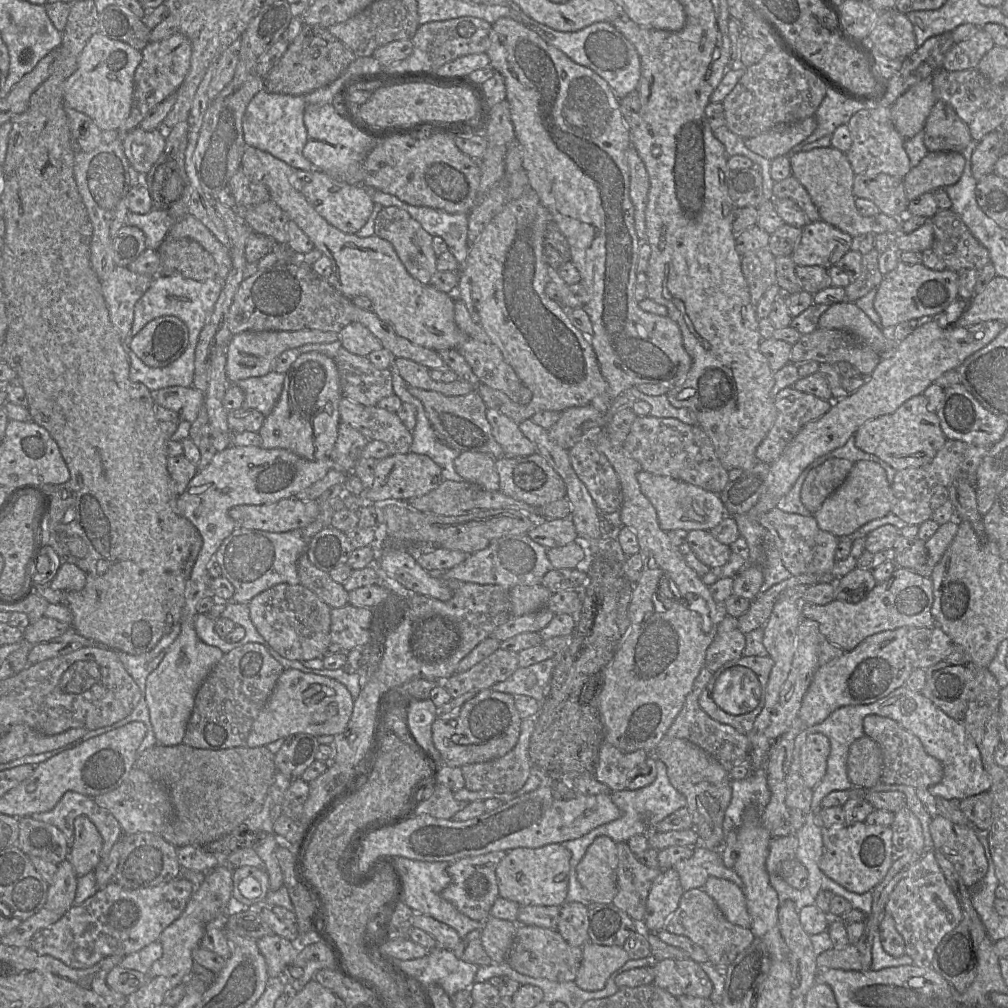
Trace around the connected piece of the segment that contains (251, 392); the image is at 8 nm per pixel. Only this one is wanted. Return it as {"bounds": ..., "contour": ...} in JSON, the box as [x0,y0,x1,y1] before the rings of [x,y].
{"bounds":[236,371,284,417],"contour":[[[271,371],[264,376],[250,377],[236,383],[244,392],[242,408],[256,409],[265,417],[277,403],[284,383],[284,374]]]}

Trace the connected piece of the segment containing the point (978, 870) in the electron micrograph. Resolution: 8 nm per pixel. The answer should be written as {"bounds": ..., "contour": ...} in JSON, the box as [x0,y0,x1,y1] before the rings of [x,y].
{"bounds":[929,814,988,887],"contour":[[[938,814],[932,817],[929,831],[934,851],[942,853],[953,864],[966,887],[976,886],[987,873],[988,862],[973,827],[955,824]]]}

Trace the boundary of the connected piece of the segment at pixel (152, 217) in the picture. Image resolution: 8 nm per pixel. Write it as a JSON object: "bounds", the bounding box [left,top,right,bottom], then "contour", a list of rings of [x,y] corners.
{"bounds":[125,209,176,250],"contour":[[[152,209],[147,214],[128,212],[125,224],[139,228],[145,235],[145,244],[148,249],[157,250],[170,228],[176,221],[165,209]]]}

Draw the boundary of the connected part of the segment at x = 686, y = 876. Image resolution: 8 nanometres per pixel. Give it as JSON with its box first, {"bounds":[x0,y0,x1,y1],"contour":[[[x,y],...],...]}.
{"bounds":[672,845,743,891],"contour":[[[703,845],[694,848],[693,856],[677,862],[672,868],[679,875],[684,891],[702,889],[709,877],[725,879],[736,884],[741,890],[743,881],[734,871],[727,868],[717,850],[709,850]]]}

